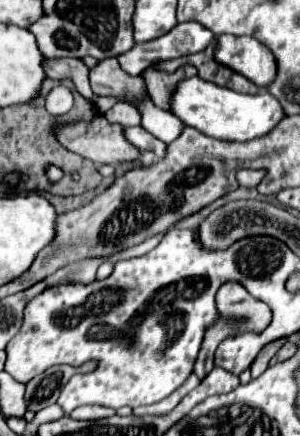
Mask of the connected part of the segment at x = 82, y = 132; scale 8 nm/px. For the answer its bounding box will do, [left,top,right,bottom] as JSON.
[56,114,142,164]

